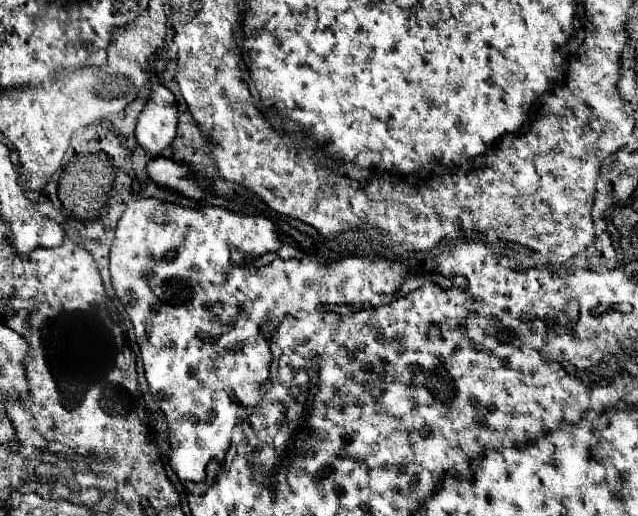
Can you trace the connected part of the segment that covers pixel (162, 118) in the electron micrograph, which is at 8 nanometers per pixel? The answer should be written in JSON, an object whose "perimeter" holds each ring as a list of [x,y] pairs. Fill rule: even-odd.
{"perimeter":[[[155,85],[151,99],[139,113],[135,137],[141,147],[157,157],[165,147],[171,145],[177,131],[177,103],[173,93],[165,85]]]}

